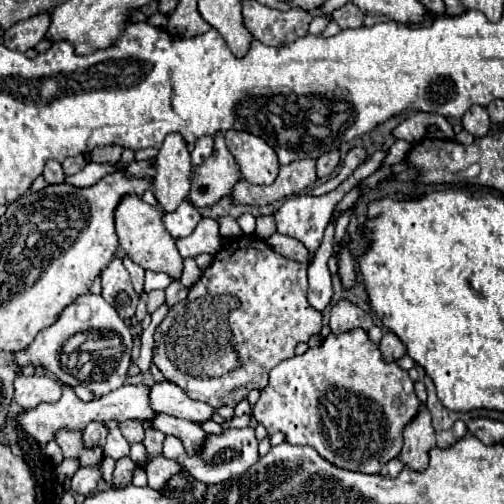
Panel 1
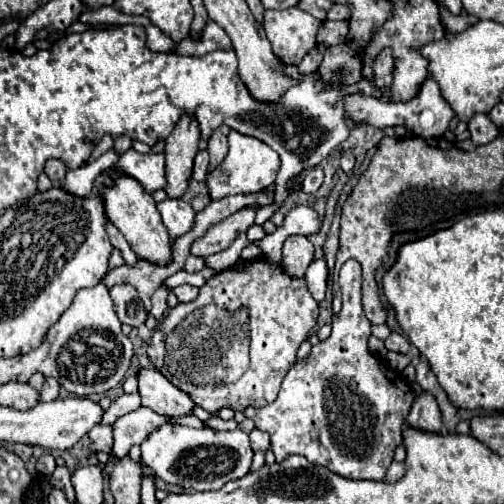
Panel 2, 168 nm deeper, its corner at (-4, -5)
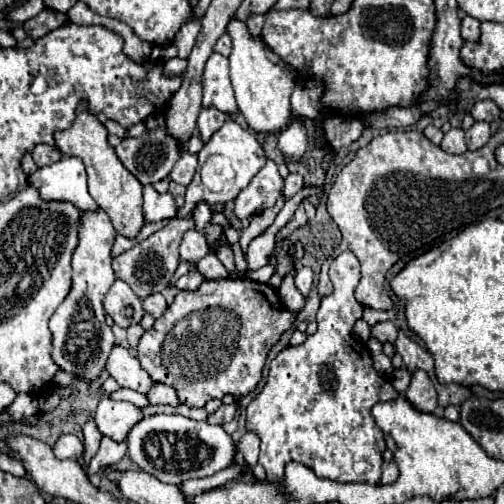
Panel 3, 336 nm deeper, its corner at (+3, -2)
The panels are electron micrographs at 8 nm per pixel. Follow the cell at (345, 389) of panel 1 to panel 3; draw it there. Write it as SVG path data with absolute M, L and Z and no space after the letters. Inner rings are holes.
M342 252L340 256L336 256L330 264L330 280L334 284L334 292L322 298L322 306L316 316L316 334L308 336L306 342L296 348L290 346L282 350L270 362L270 374L264 388L246 408L246 426L262 440L260 464L266 468L268 478L280 478L280 472L276 470L284 468L284 462L296 460L312 468L320 478L330 478L336 482L380 484L382 452L386 450L386 440L372 418L372 406L378 402L396 400L398 392L386 376L374 370L368 348L352 338L352 328L356 320L362 318L364 310L364 306L360 306L354 298L354 290L360 282L358 258L352 252Z

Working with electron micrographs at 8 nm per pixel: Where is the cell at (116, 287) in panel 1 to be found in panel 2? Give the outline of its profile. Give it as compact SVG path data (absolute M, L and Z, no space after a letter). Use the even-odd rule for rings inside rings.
M115 285L111 287L111 299L115 305L115 313L121 323L127 323L131 327L139 327L147 319L147 311L143 307L143 301L139 299L139 293L131 285Z

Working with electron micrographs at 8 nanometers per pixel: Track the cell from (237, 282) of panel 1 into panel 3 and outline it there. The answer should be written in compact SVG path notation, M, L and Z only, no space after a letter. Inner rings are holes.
M250 278L204 280L198 290L180 292L162 318L158 318L156 324L144 332L138 344L138 360L154 382L176 388L182 404L202 408L208 400L224 398L226 394L246 396L260 384L270 348L286 330L292 328L296 316L298 312L284 308L278 292L268 284L260 284Z

